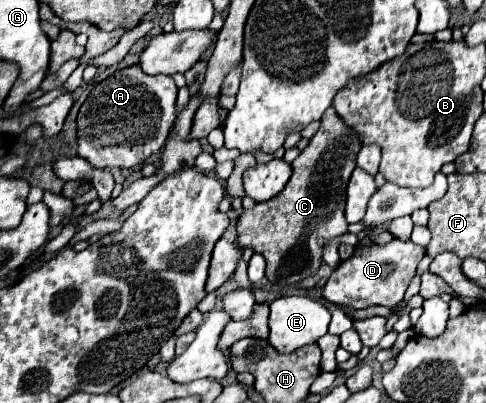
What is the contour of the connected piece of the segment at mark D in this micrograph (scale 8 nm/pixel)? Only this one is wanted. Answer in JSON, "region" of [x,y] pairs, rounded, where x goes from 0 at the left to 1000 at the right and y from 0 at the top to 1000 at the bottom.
{"region":[[[809,591],[792,610],[739,605],[730,615],[730,630],[722,640],[714,640],[710,650],[702,650],[689,665],[689,675],[677,685],[677,695],[665,715],[665,739],[677,749],[710,754],[718,764],[759,764],[772,754],[809,764],[829,744],[829,730],[833,730],[837,710],[846,705],[846,695],[854,685],[854,665],[870,635],[874,635],[874,615],[850,605],[846,596],[825,600],[825,596]]]}

